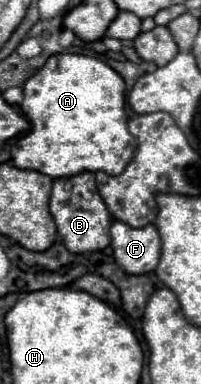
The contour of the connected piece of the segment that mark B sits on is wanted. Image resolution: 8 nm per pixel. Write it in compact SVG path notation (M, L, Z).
M79 173L73 177L55 179L49 209L51 209L51 215L55 219L57 233L71 253L103 251L111 243L109 227L113 223L113 217L107 211L107 205L103 203L103 199L97 191L95 173Z

